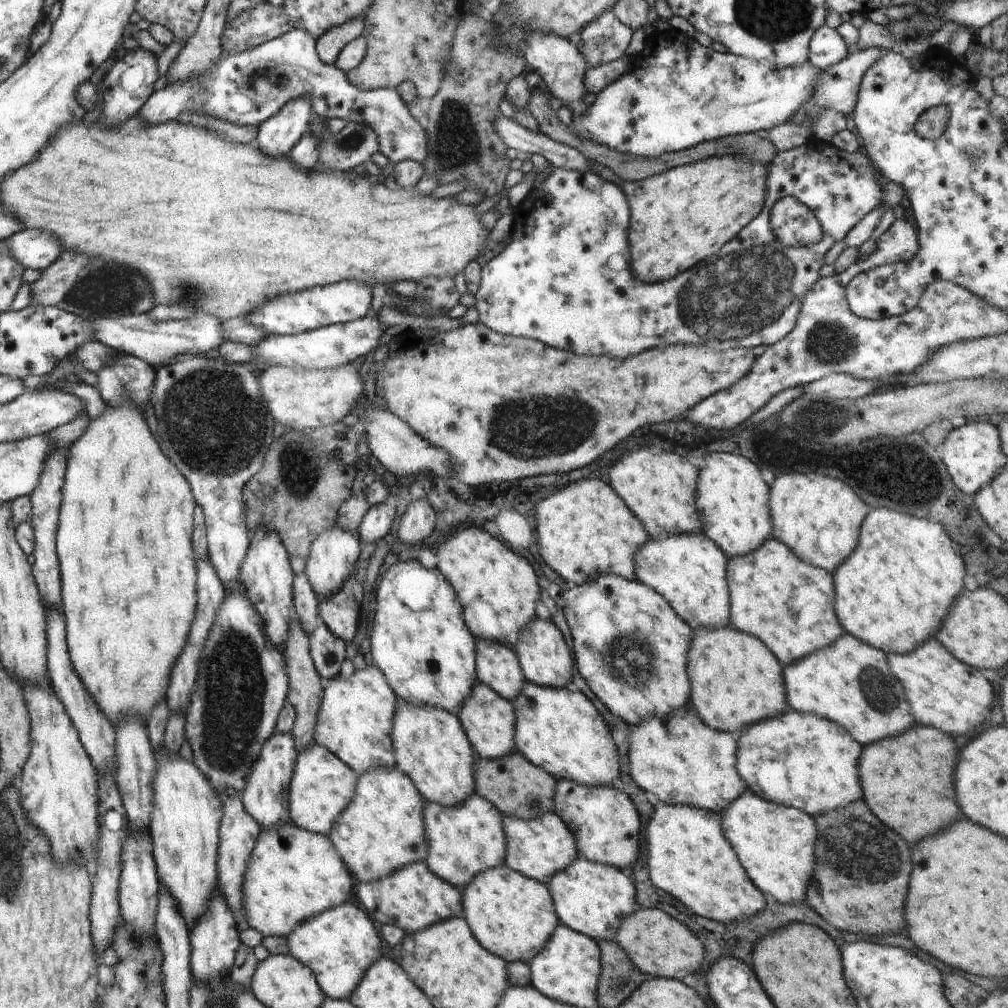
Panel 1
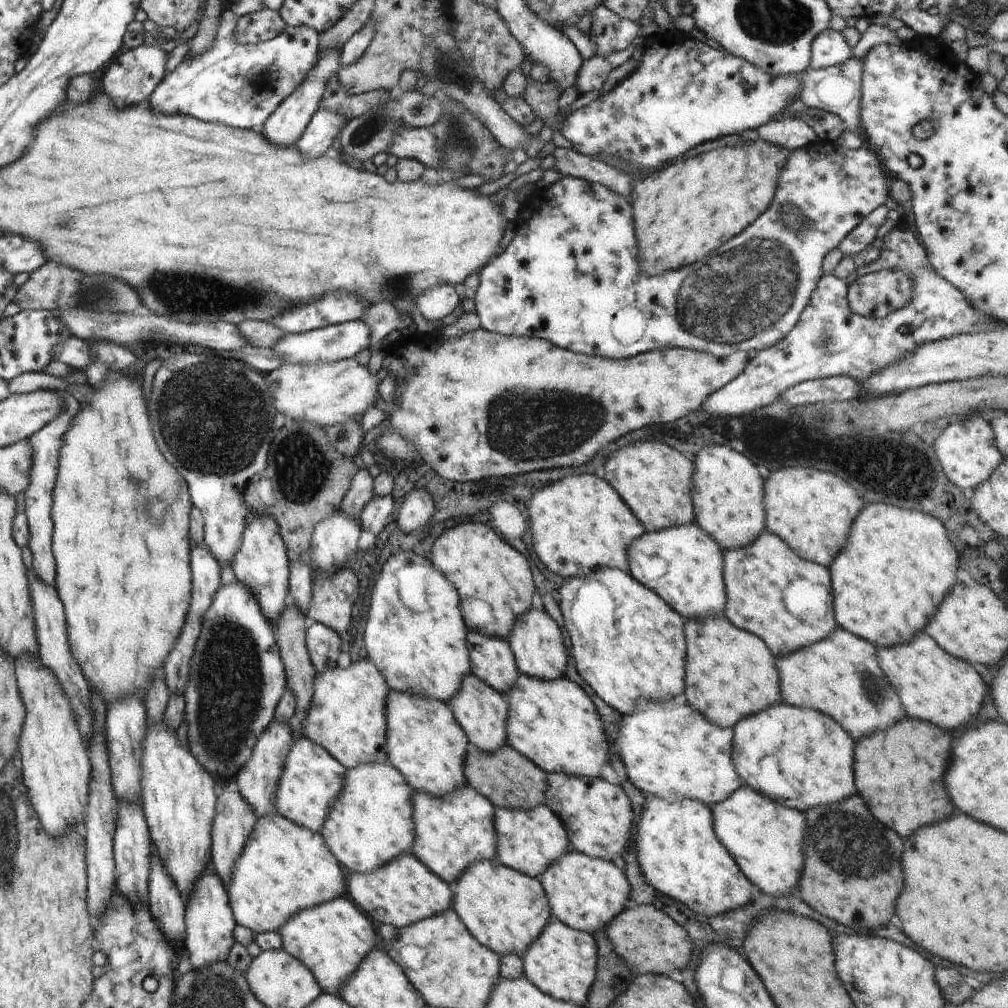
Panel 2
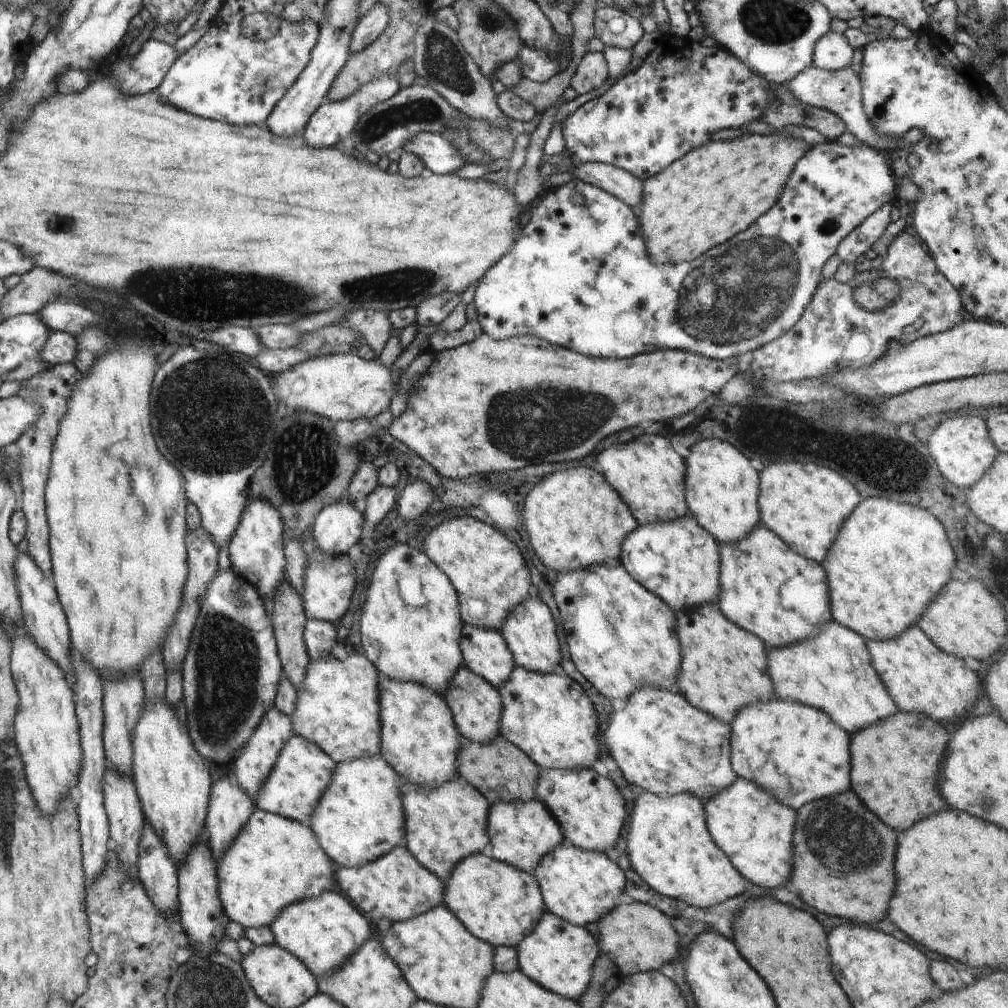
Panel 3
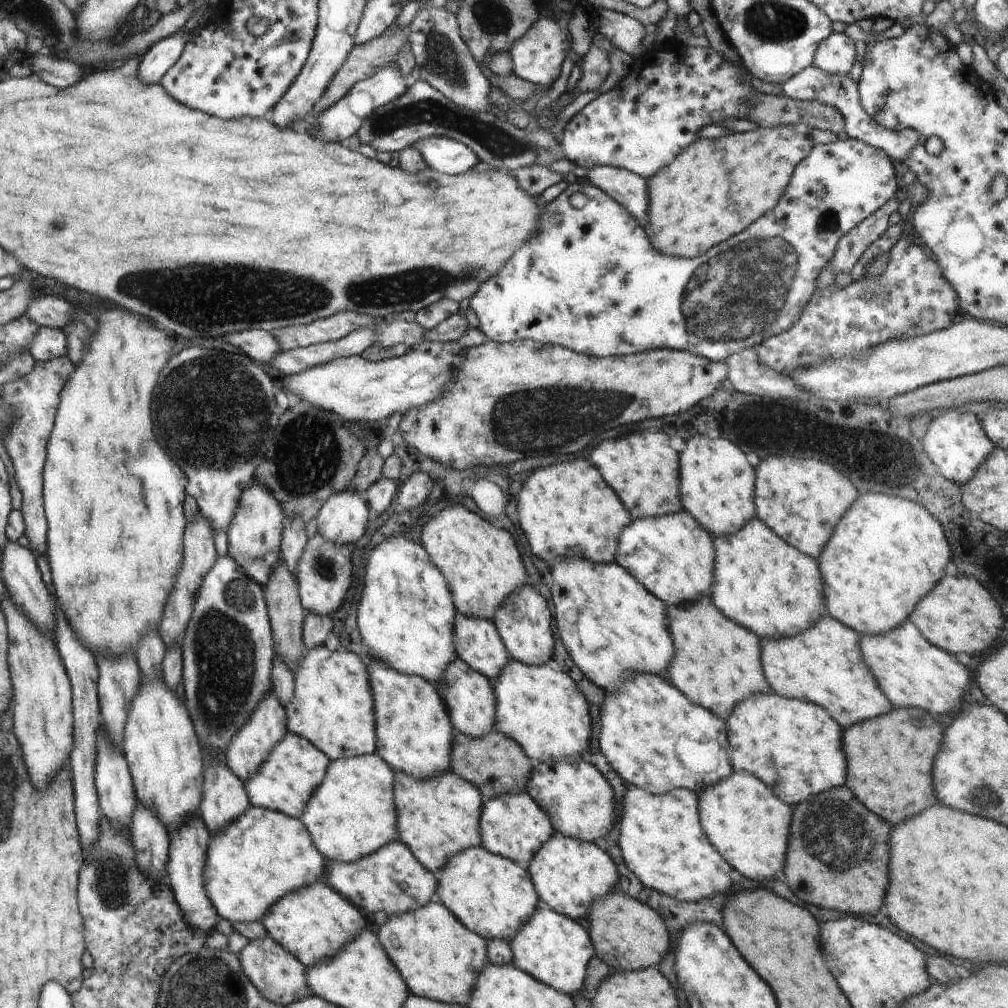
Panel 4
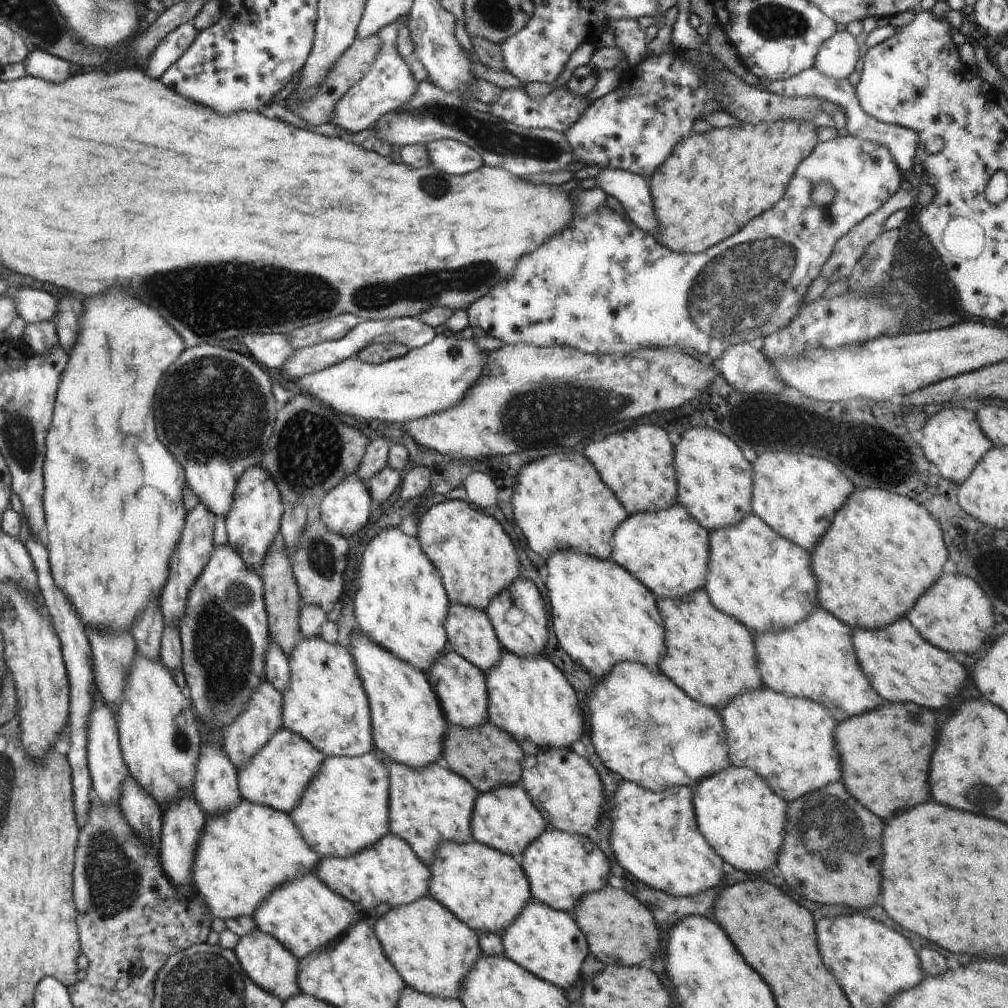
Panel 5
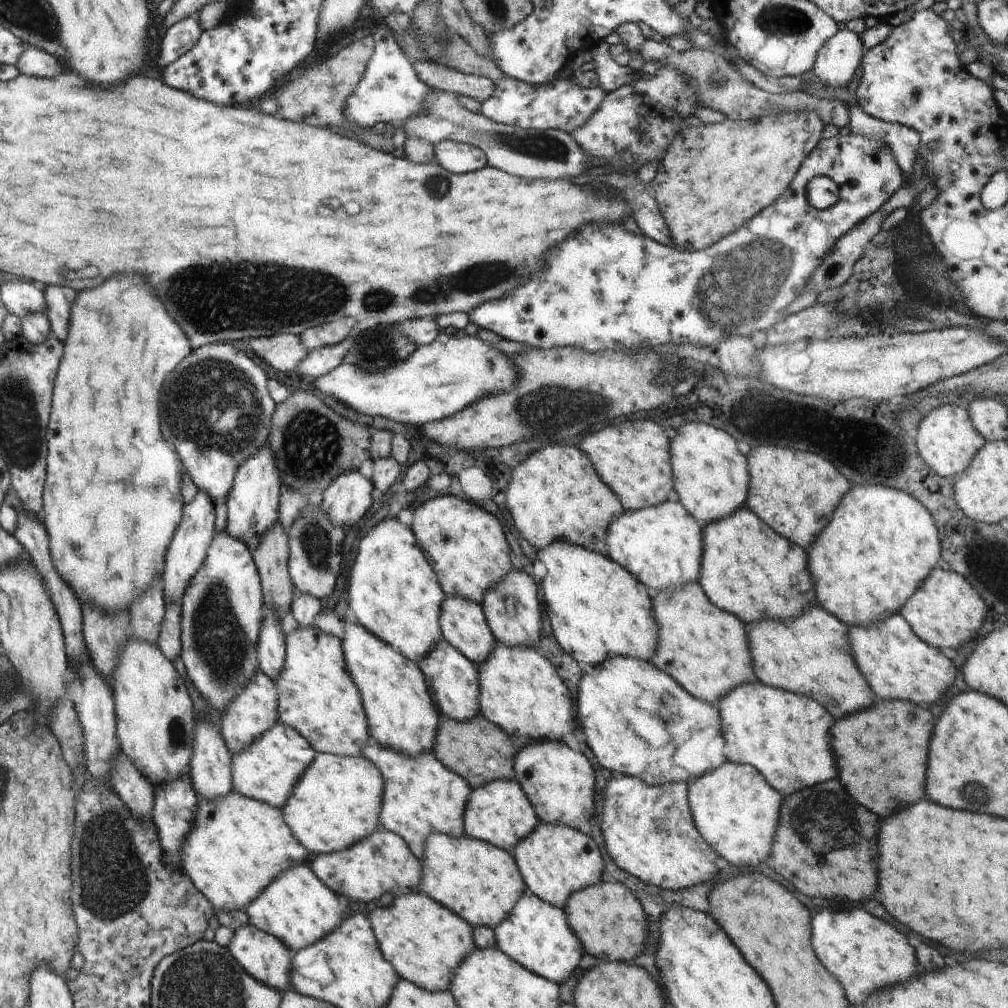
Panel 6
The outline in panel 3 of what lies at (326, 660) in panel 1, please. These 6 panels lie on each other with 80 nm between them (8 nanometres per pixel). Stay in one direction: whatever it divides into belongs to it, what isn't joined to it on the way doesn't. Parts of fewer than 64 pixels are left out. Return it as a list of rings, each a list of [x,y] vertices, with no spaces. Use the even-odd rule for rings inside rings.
[[[308,619],[303,631],[307,654],[312,661],[326,659],[337,644],[337,626],[327,621]]]

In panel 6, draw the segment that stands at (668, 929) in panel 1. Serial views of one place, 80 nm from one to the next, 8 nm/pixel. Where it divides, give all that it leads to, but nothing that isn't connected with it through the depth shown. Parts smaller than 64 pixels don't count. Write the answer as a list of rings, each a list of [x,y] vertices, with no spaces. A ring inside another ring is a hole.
[[[604,881],[571,894],[563,908],[585,952],[600,962],[632,962],[645,951],[648,918],[638,899],[623,884]]]

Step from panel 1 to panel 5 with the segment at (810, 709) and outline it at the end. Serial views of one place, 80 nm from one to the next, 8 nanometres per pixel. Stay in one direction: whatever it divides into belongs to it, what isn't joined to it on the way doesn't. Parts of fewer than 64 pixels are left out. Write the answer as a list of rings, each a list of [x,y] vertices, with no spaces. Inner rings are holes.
[[[816,608],[792,628],[753,633],[757,668],[764,685],[775,692],[812,700],[830,710],[838,722],[876,710],[884,700],[870,686],[859,666],[852,632],[830,612]]]

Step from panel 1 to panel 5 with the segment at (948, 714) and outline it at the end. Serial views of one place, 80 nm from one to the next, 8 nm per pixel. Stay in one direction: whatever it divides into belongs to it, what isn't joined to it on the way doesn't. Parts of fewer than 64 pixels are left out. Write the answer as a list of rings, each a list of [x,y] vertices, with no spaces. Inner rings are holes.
[[[906,617],[891,623],[885,628],[875,630],[854,629],[852,632],[852,642],[857,660],[862,672],[868,680],[870,686],[884,700],[890,702],[913,703],[917,706],[924,706],[931,711],[944,708],[944,705],[955,701],[961,688],[966,682],[966,670],[962,668],[951,653],[931,646],[916,632],[914,626],[910,624]]]

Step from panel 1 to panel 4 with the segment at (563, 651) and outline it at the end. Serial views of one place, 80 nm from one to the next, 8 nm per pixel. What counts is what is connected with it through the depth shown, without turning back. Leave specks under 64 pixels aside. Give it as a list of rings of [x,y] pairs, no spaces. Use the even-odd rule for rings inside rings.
[[[522,584],[514,590],[494,612],[491,619],[511,658],[523,664],[542,666],[547,664],[554,652],[552,614],[547,601],[532,586]]]

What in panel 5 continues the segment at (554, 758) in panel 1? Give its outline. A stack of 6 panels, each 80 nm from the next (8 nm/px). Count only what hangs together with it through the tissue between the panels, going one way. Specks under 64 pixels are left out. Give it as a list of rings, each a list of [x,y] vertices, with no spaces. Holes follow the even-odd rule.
[[[503,649],[498,665],[485,674],[485,682],[488,690],[488,720],[504,730],[520,746],[525,756],[534,756],[542,748],[571,749],[576,740],[580,741],[587,722],[582,719],[576,692],[564,674],[549,659],[542,656],[524,658]]]

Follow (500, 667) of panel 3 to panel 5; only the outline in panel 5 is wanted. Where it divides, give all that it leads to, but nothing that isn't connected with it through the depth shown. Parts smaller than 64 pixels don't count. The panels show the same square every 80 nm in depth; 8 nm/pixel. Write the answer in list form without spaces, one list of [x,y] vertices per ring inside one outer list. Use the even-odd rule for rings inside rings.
[[[450,604],[446,620],[444,620],[444,630],[449,648],[474,664],[482,673],[486,674],[500,662],[503,648],[484,611],[472,608],[472,606],[464,606],[464,604]]]

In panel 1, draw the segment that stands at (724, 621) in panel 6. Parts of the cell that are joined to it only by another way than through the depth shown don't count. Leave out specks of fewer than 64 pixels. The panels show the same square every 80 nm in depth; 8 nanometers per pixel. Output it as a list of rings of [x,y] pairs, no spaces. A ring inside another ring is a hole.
[[[732,625],[721,629],[701,627],[692,630],[693,641],[687,654],[687,673],[692,688],[690,703],[696,706],[697,715],[707,727],[738,735],[754,722],[773,719],[787,710],[783,666],[762,641]]]

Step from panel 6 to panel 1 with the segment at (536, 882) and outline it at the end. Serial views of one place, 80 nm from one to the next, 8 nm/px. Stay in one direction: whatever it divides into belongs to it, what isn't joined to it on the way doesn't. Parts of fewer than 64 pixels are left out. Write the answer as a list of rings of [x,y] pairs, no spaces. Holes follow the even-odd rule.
[[[580,855],[546,885],[560,924],[598,941],[614,941],[622,921],[635,910],[636,889],[629,874],[612,865],[588,861]]]

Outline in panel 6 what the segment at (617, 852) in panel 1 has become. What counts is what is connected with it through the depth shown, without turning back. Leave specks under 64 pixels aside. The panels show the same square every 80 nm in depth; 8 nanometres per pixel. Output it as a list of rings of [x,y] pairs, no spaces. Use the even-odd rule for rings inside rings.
[[[538,741],[518,749],[514,760],[514,779],[522,787],[540,822],[560,823],[570,828],[578,829],[580,822],[590,820],[596,814],[594,808],[594,786],[596,786],[594,770],[586,756],[581,752],[574,752],[563,741]]]

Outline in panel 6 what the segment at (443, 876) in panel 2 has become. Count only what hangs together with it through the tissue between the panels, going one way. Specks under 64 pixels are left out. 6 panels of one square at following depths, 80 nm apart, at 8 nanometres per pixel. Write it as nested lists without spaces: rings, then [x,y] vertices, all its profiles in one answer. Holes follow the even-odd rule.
[[[371,739],[363,746],[360,755],[373,762],[383,776],[385,787],[379,814],[382,828],[403,838],[416,858],[422,860],[429,834],[442,833],[453,837],[465,835],[463,816],[472,788],[464,778],[439,761],[433,752],[414,759]]]

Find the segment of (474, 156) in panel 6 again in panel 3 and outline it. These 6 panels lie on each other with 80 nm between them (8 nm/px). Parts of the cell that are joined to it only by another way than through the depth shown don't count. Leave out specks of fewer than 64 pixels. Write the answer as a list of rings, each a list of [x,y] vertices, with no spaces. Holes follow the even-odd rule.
[[[419,133],[410,138],[400,151],[417,155],[425,165],[426,172],[438,175],[449,175],[468,164],[452,142],[448,142],[448,138],[440,133]]]

